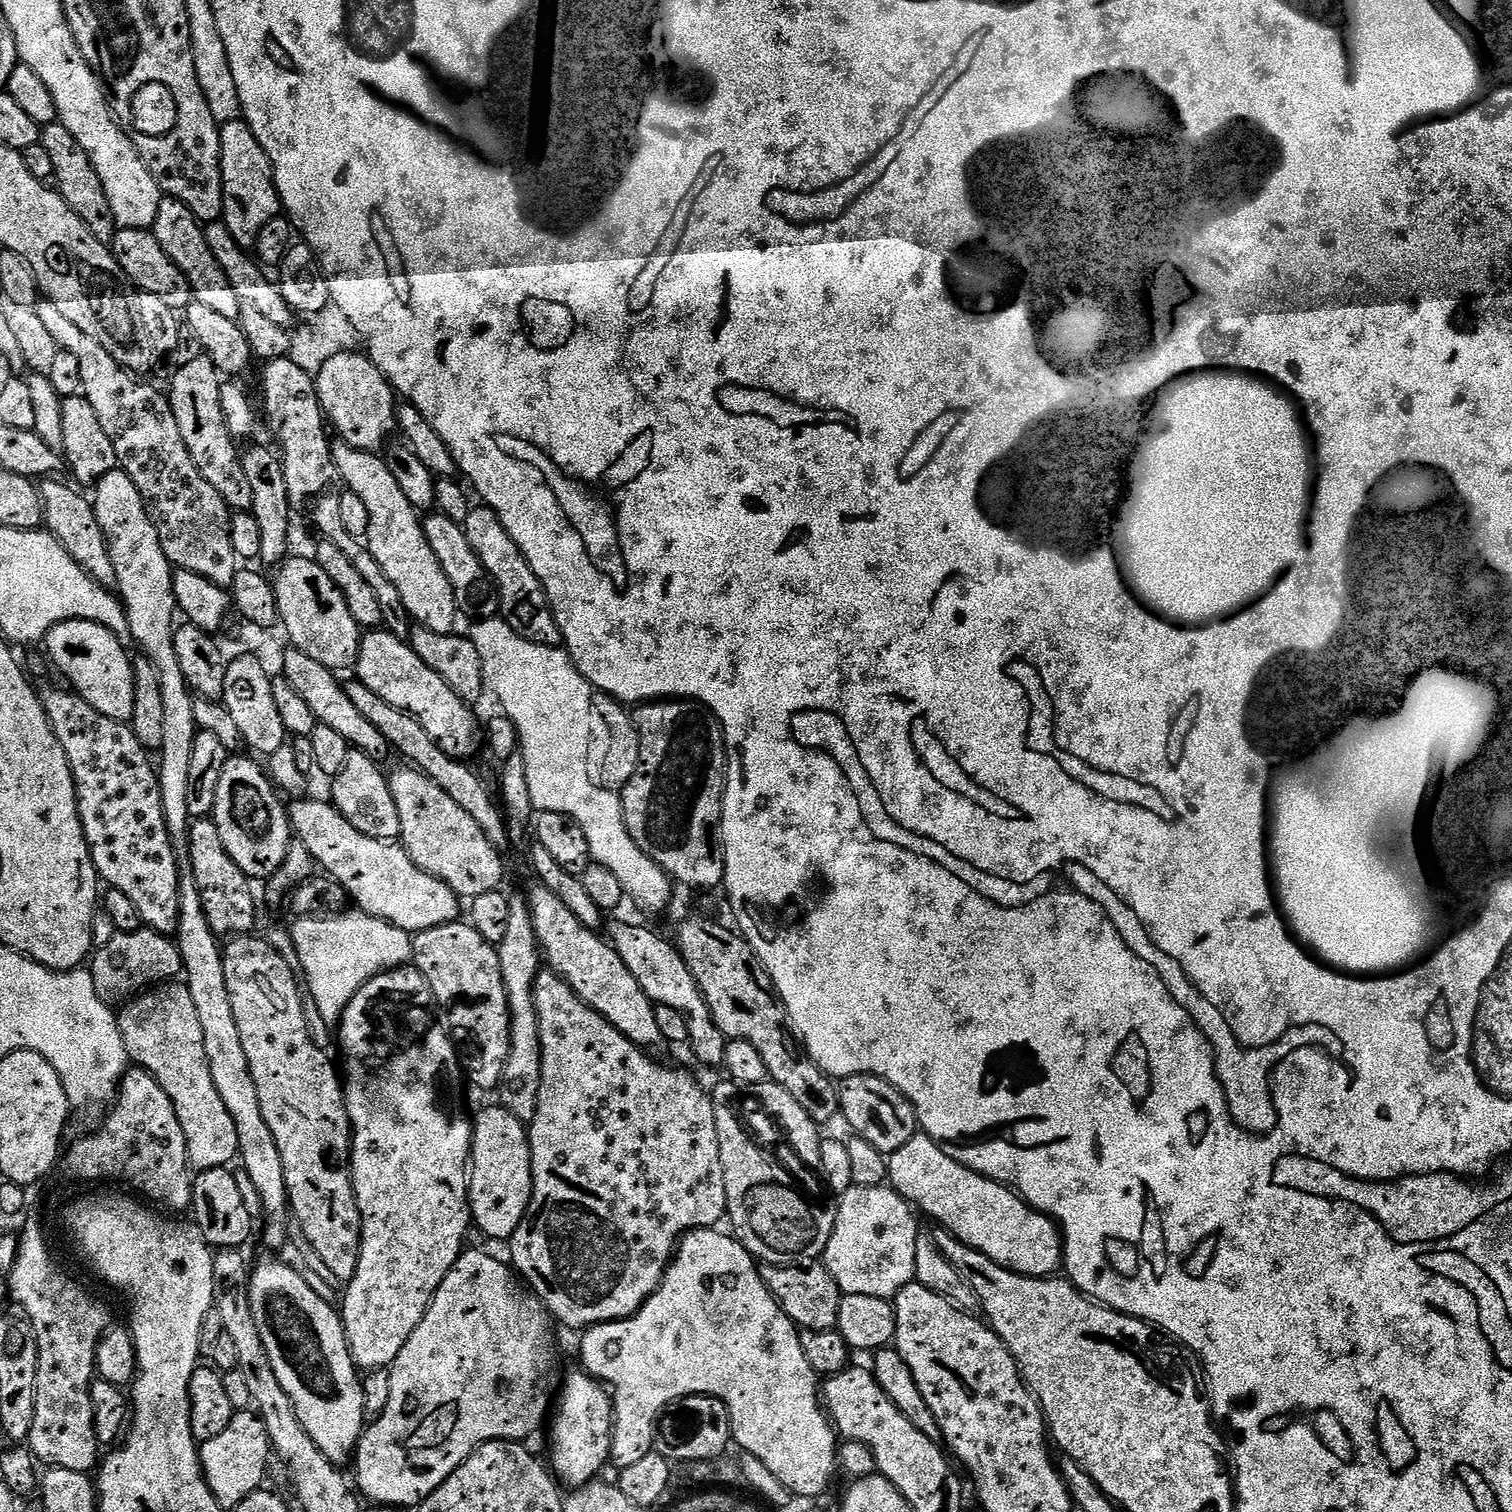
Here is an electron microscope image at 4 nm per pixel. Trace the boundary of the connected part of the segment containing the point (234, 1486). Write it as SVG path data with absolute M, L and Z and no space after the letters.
M252 1410L237 1411L230 1426L226 1426L218 1438L203 1441L199 1450L204 1477L208 1479L214 1498L218 1498L225 1510L235 1510L250 1494L261 1491L263 1484L260 1483L268 1472L268 1459L274 1456L266 1426Z

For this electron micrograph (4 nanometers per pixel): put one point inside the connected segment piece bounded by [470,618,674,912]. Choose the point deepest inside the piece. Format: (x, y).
(548, 699)

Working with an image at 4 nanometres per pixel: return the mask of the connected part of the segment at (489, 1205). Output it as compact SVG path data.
M493 1106L484 1108L474 1116L472 1125L472 1159L470 1161L470 1183L468 1202L472 1210L475 1227L480 1227L492 1240L511 1241L518 1230L532 1197L532 1151L528 1145L528 1129L510 1110Z

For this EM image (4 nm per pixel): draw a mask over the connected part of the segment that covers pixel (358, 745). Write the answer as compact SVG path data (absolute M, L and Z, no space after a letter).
M289 647L282 676L283 679L290 682L290 686L294 686L294 690L298 690L298 694L306 702L306 706L310 706L310 710L314 710L317 721L330 726L330 730L342 734L342 738L346 738L346 742L355 751L364 752L377 762L383 761L383 756L390 752L390 745L386 742L386 738L382 738L382 734L378 734L378 730L373 724L366 722L366 718L362 718L362 714L358 714L354 702L350 702L347 687L336 681L339 679L337 673L332 669L322 666L322 662L314 662L314 658L310 658L310 654L302 654L297 648Z

